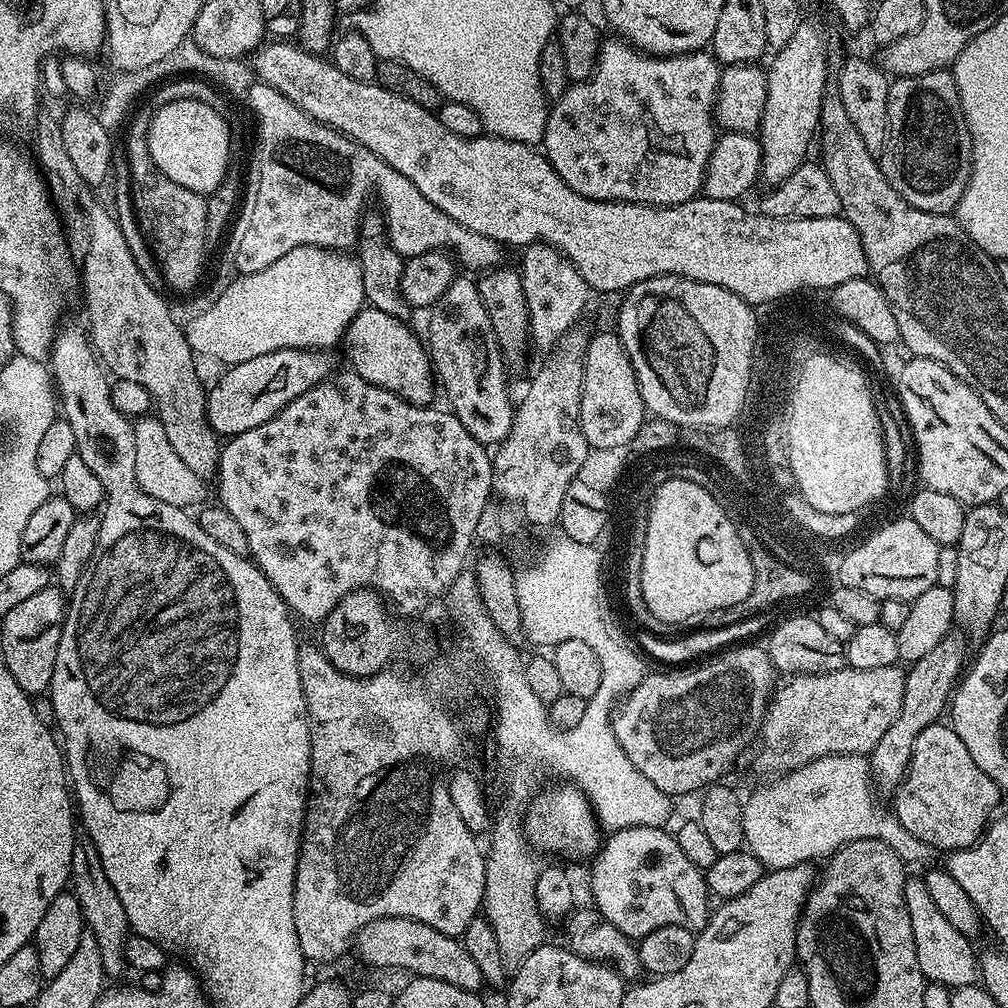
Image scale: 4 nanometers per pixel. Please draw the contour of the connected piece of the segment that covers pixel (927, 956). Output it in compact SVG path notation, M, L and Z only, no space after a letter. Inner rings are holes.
M905 879L906 910L910 914L910 930L914 930L914 950L918 954L918 966L925 981L945 984L953 990L975 984L978 980L978 956L972 953L973 941L958 934L950 922L938 911L938 906L930 899L930 890L926 890L923 879Z

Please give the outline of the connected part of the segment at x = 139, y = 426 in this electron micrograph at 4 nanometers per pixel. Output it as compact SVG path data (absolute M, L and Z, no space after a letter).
M155 415L141 416L133 423L132 429L136 435L136 453L134 454L134 474L138 478L138 486L150 498L158 498L158 502L166 502L170 506L178 506L185 510L191 509L191 504L199 505L204 496L205 481L170 446L170 438L166 438L166 429Z

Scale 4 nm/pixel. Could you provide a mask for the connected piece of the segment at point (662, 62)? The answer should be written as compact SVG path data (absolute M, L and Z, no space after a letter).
M623 38L605 39L600 45L597 55L596 69L587 80L569 83L568 88L559 100L551 105L548 121L544 127L542 151L554 166L556 173L578 194L591 200L621 200L627 204L654 204L657 208L669 208L687 200L695 200L704 187L704 171L708 165L710 154L716 145L718 125L714 119L716 99L720 91L720 73L722 65L711 51L687 52L681 56L650 56L640 49L632 47Z

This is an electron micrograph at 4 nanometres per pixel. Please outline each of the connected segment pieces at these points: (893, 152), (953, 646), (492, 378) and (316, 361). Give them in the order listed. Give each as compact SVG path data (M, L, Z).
M951 71L901 76L888 85L888 140L878 163L884 177L910 206L927 212L948 214L955 209L968 185L968 172L960 172L960 160L971 161L972 139L966 126L956 77Z
M949 634L942 638L942 642L938 642L938 646L934 646L934 650L929 650L905 671L902 710L898 718L894 718L894 726L890 726L890 730L886 730L882 738L878 738L878 746L874 746L874 750L868 756L870 775L877 793L895 793L898 785L904 780L918 734L922 734L926 726L937 723L943 717L940 716L943 712L945 715L962 674L960 666L964 662L964 643L966 640L963 635Z
M457 278L452 285L438 298L438 302L430 309L432 317L428 320L428 336L426 347L428 359L432 362L432 370L442 392L448 395L450 410L470 430L470 434L479 444L498 446L510 434L512 417L514 415L514 400L508 397L508 378L504 374L506 357L500 351L500 344L496 341L494 326L490 322L490 314L486 314L486 306L476 289L476 280Z
M287 348L270 354L258 354L250 362L231 365L213 388L207 389L208 424L221 438L231 438L254 426L262 426L277 416L294 398L306 394L310 386L318 386L334 371L333 353L314 348Z

